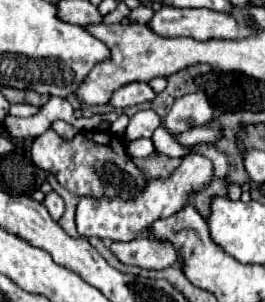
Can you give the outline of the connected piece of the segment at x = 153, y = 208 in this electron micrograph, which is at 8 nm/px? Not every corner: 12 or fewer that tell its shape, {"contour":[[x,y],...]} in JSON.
{"contour":[[197,153],[133,201],[81,197],[81,237],[131,241],[213,177]]}

